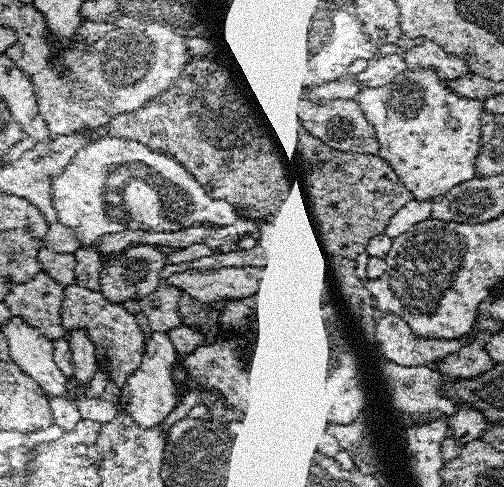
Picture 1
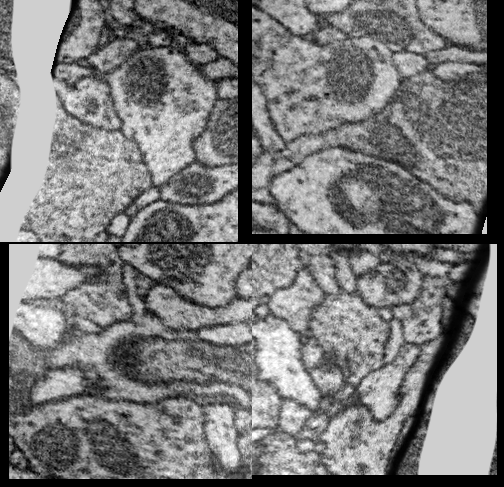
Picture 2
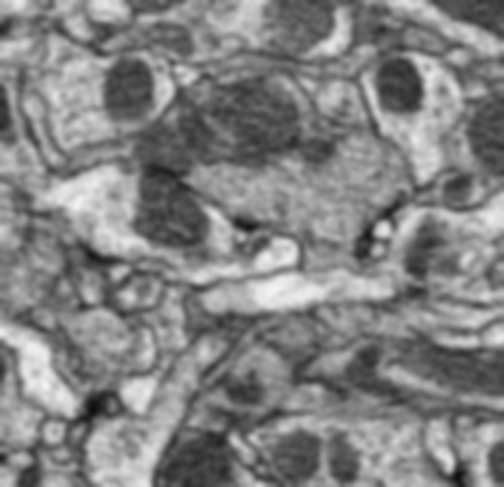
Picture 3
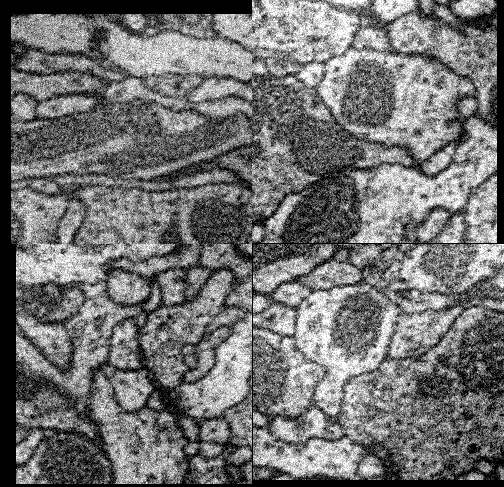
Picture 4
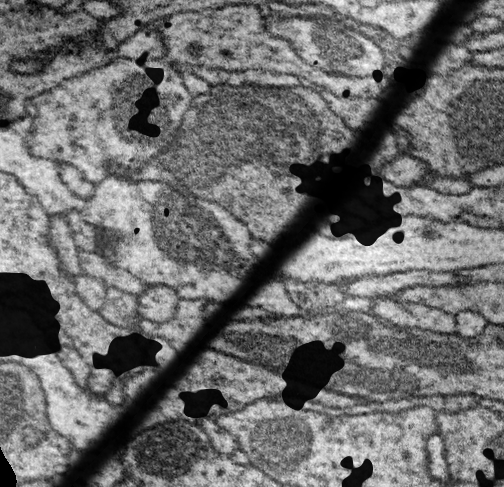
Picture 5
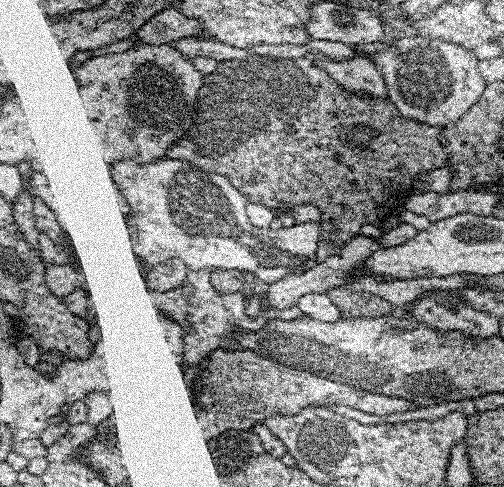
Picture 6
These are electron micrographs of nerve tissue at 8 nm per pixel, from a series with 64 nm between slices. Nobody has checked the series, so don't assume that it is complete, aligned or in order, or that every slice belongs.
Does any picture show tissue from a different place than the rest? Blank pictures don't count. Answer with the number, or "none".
none

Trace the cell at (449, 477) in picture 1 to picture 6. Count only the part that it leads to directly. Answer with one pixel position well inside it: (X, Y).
(500, 451)

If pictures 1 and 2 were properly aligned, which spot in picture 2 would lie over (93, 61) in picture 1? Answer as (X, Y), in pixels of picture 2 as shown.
(321, 68)

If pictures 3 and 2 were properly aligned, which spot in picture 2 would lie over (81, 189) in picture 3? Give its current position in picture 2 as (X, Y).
(305, 179)

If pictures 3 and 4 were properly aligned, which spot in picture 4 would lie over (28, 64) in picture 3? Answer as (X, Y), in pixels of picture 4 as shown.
(467, 63)

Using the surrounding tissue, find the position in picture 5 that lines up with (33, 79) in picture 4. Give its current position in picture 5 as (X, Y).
(461, 294)

